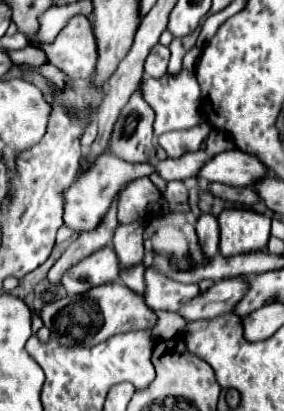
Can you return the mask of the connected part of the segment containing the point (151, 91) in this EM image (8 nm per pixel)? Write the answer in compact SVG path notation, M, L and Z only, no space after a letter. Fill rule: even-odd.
M196 35L184 37L184 39L174 39L170 43L170 65L168 65L168 75L160 77L160 79L144 79L142 83L142 91L144 91L144 99L148 101L148 105L156 111L156 121L154 121L154 135L162 135L168 131L180 131L180 129L192 129L196 125L200 125L204 121L202 117L202 103L200 103L200 87L198 81L194 79L192 71L182 69L182 57L186 55L186 51L196 43ZM180 71L180 73L178 73ZM178 73L178 75L176 75Z

